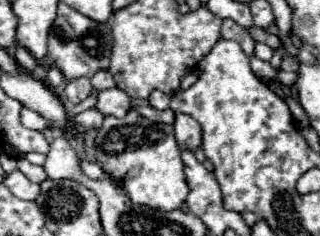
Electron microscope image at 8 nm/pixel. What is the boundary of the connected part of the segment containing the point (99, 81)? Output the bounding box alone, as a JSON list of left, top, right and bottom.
[90,70,116,90]

